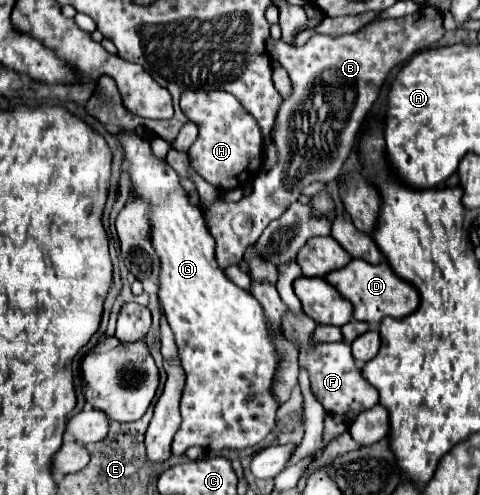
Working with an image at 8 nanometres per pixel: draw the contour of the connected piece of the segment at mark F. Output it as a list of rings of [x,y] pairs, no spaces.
[[[286,310],[282,318],[282,330],[288,332],[288,340],[298,344],[298,362],[308,370],[312,394],[324,406],[324,410],[330,414],[350,414],[354,418],[360,412],[372,408],[378,402],[378,392],[368,382],[364,382],[360,368],[350,354],[350,344],[312,344],[312,334],[300,334],[300,326],[316,326],[316,322],[312,322],[312,318],[306,314],[292,314],[292,310]]]

